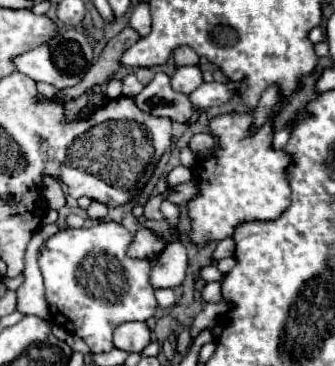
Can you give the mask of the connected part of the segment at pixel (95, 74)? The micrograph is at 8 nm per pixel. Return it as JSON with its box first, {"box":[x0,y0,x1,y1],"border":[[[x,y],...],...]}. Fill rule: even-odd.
{"box":[59,26,139,102],"border":[[[127,26],[123,32],[119,32],[119,34],[105,46],[105,50],[101,52],[97,64],[93,64],[93,66],[89,68],[89,72],[85,74],[83,82],[77,84],[77,86],[73,86],[73,88],[61,90],[61,100],[59,100],[59,102],[69,102],[69,100],[81,96],[83,92],[87,92],[91,86],[107,82],[107,80],[121,68],[121,64],[119,64],[121,54],[123,54],[131,44],[135,44],[137,40],[139,40],[139,34],[137,34],[131,26]]]}

